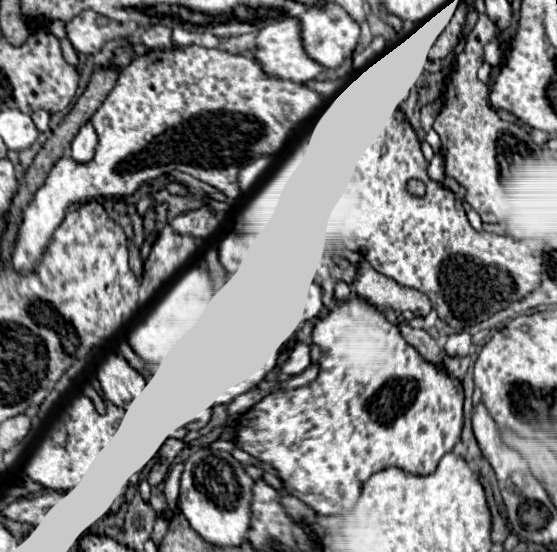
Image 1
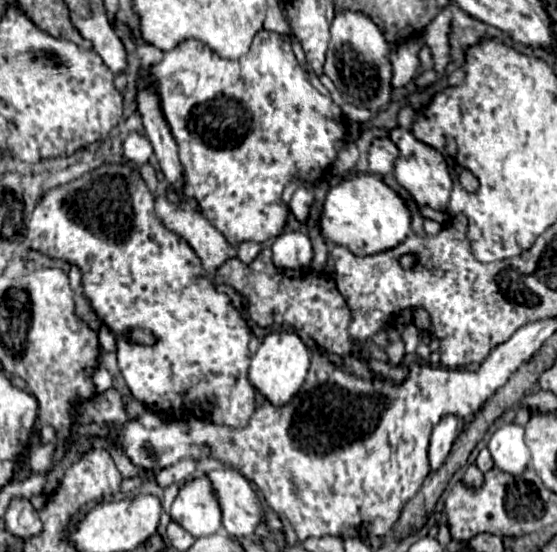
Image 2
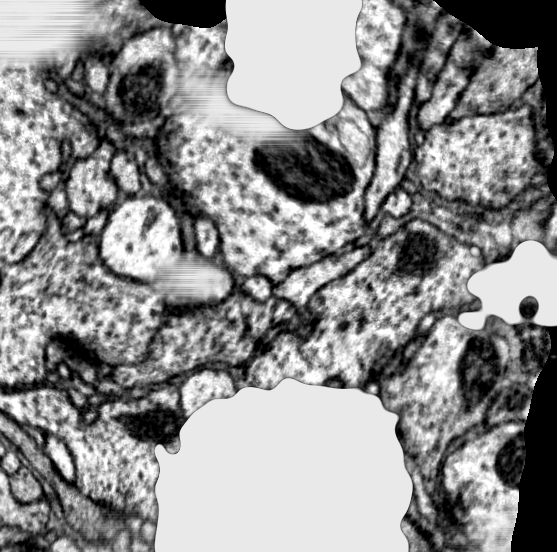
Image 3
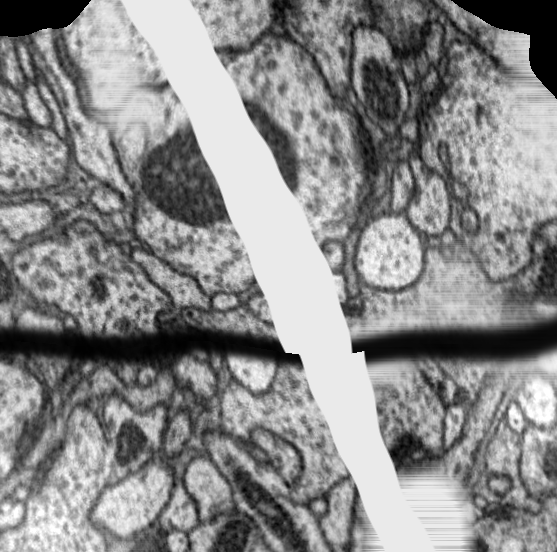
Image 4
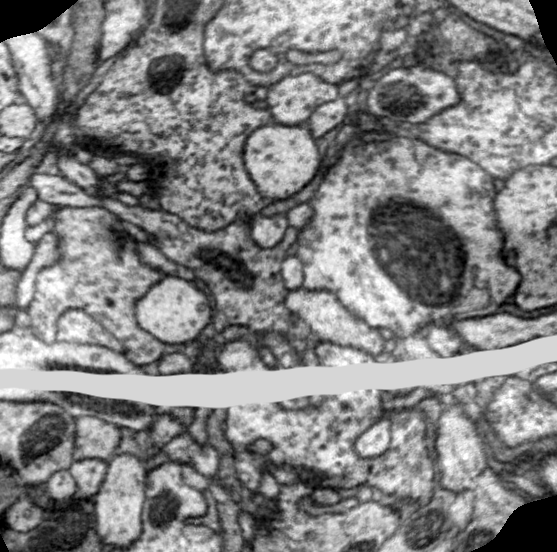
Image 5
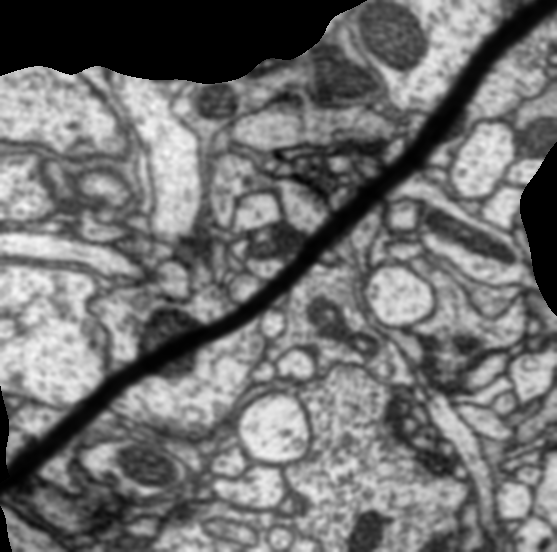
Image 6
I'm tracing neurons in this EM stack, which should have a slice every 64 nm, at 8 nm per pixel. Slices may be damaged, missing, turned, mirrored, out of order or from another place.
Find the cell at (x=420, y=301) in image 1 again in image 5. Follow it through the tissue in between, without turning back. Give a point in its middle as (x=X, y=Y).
(x=325, y=317)

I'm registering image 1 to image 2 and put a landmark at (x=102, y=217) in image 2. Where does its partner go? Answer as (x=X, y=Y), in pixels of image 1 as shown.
(x=469, y=281)

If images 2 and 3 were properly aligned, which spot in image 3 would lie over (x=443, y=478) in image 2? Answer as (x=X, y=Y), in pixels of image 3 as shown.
(x=55, y=477)

